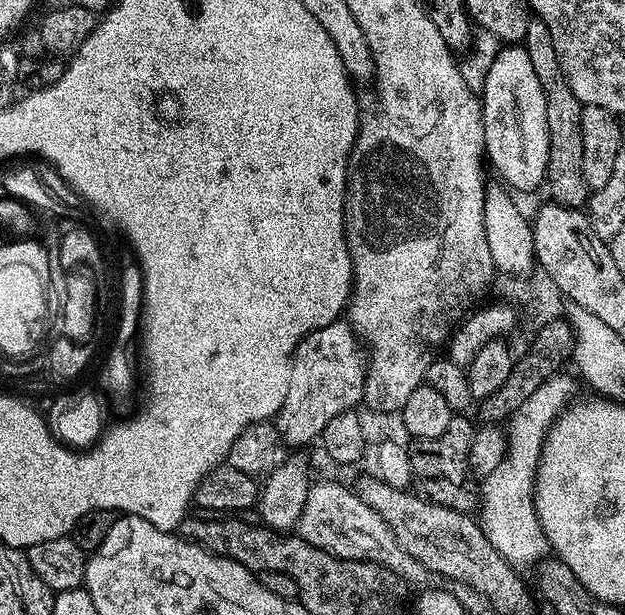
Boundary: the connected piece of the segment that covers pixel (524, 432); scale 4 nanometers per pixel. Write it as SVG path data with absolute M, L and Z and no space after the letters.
M568 373L551 375L539 387L538 393L534 393L534 397L530 397L528 404L519 413L512 416L510 420L512 431L510 427L508 454L504 456L502 465L498 465L498 469L494 469L494 473L490 473L483 480L484 495L482 491L482 511L484 507L484 519L482 518L482 526L484 532L490 541L490 545L494 545L494 549L498 549L498 553L504 556L507 563L515 569L532 567L536 562L539 564L545 558L543 555L546 553L549 554L550 551L549 541L544 535L542 525L536 516L536 470L540 464L540 454L544 448L544 441L547 439L550 430L550 419L547 419L544 415L540 415L540 411L545 411L546 414L553 414L552 416L555 416L557 412L567 408L573 402L572 394L576 391L577 380L571 374L569 375Z

